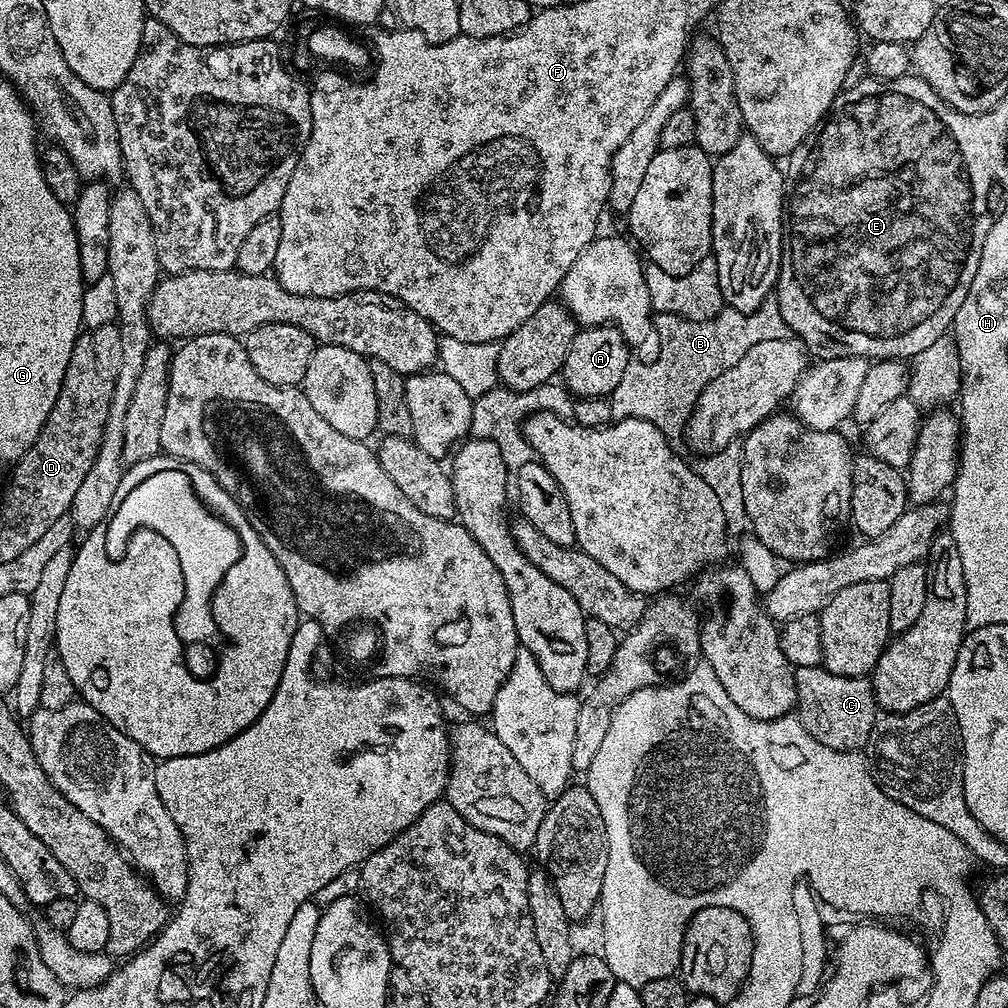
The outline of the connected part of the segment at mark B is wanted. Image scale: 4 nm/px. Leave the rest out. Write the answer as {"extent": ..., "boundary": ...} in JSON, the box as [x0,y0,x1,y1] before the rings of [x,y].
{"extent":[610,310,790,434],"boundary":[[[725,310],[712,320],[684,320],[669,312],[659,313],[655,322],[656,333],[660,335],[660,352],[655,360],[629,363],[628,372],[622,374],[622,382],[618,382],[610,397],[613,417],[616,420],[625,420],[627,416],[642,418],[646,422],[654,422],[654,426],[658,426],[666,434],[683,433],[700,395],[710,381],[726,374],[726,370],[730,370],[734,362],[738,362],[738,358],[742,358],[742,354],[746,354],[746,350],[750,350],[758,342],[789,338],[790,332],[784,321],[778,318],[775,324],[768,324],[771,317],[768,314],[758,314],[755,320],[749,320],[743,312]]]}

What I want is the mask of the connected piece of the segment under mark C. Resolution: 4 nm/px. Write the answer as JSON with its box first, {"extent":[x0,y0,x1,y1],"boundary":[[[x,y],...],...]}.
{"extent":[795,666,878,752],"boundary":[[[802,666],[795,669],[796,674],[796,702],[798,705],[799,723],[805,733],[812,736],[822,746],[830,746],[839,752],[855,752],[863,749],[863,744],[873,739],[878,723],[878,705],[876,694],[872,689],[871,679],[862,676],[839,676],[829,672],[827,668],[821,666]]]}

